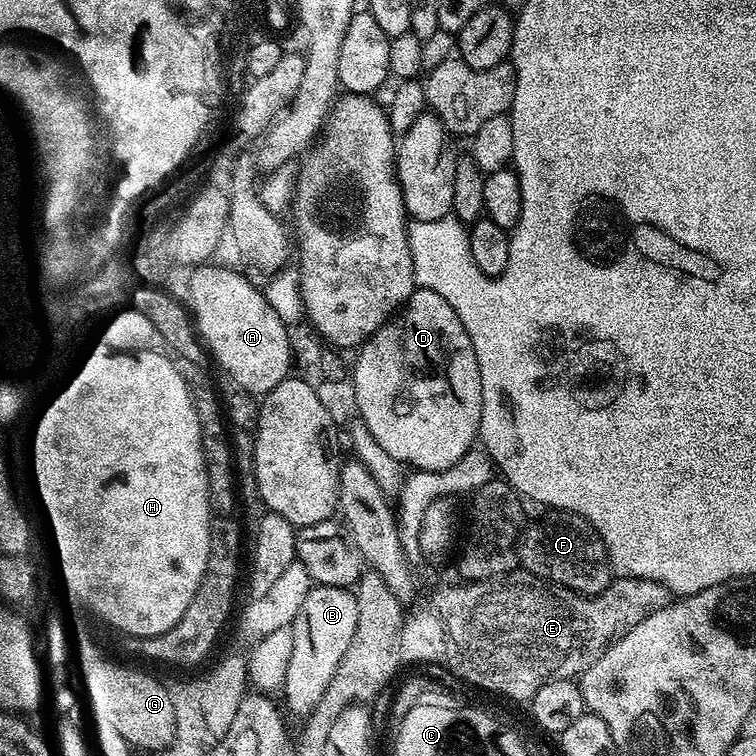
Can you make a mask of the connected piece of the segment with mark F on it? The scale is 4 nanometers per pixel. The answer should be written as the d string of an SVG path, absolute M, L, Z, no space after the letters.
M556 510L548 515L552 516L525 527L518 545L519 567L583 596L594 597L605 592L614 579L614 573L612 563L608 561L608 551L596 528L577 512Z

